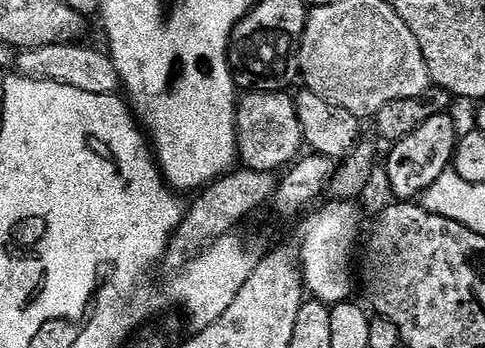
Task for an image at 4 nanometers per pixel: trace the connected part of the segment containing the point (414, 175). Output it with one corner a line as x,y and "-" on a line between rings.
451,115
435,116
427,120
423,126
418,126
414,134
406,134
406,138
395,141
388,152
388,165
384,172
388,175
388,188
395,199
400,202
412,202
423,197
424,191
442,174
452,167
452,156
456,152
458,131

